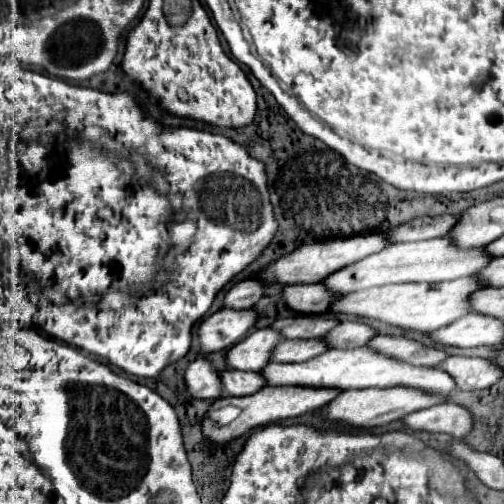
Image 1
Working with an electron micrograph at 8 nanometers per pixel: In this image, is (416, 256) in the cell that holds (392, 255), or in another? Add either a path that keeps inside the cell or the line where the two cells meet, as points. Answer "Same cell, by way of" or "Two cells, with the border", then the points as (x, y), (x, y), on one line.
Same cell, by way of (404, 253)

